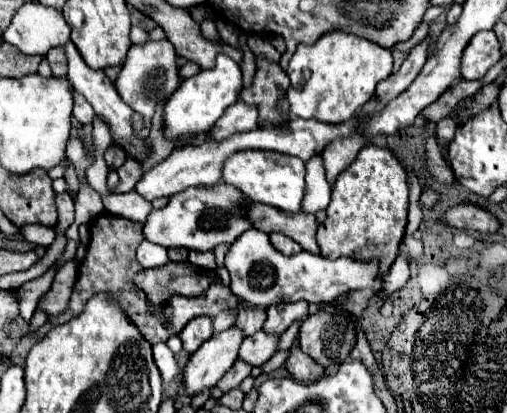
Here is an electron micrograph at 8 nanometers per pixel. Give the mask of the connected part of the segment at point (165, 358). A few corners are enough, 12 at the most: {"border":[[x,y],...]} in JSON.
{"border":[[166,344],[152,346],[156,366],[168,384],[180,374]]}

